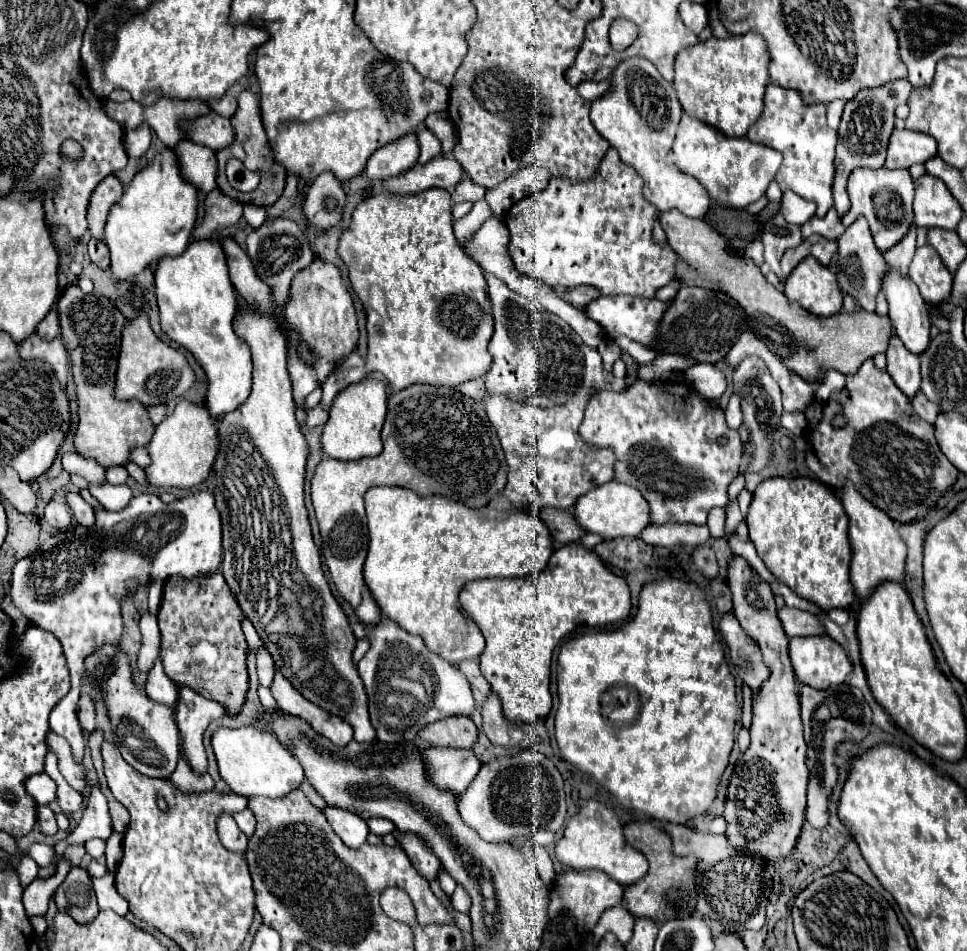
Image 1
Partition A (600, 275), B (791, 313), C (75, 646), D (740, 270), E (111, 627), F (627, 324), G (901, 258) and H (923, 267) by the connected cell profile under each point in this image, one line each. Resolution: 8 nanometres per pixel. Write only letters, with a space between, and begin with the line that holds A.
A
B D
C E
F
G
H

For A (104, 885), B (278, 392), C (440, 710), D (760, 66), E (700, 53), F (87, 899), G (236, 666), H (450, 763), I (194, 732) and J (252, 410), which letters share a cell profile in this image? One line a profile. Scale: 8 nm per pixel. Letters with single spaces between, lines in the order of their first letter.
A
B J
C
D E
F
G
H
I

